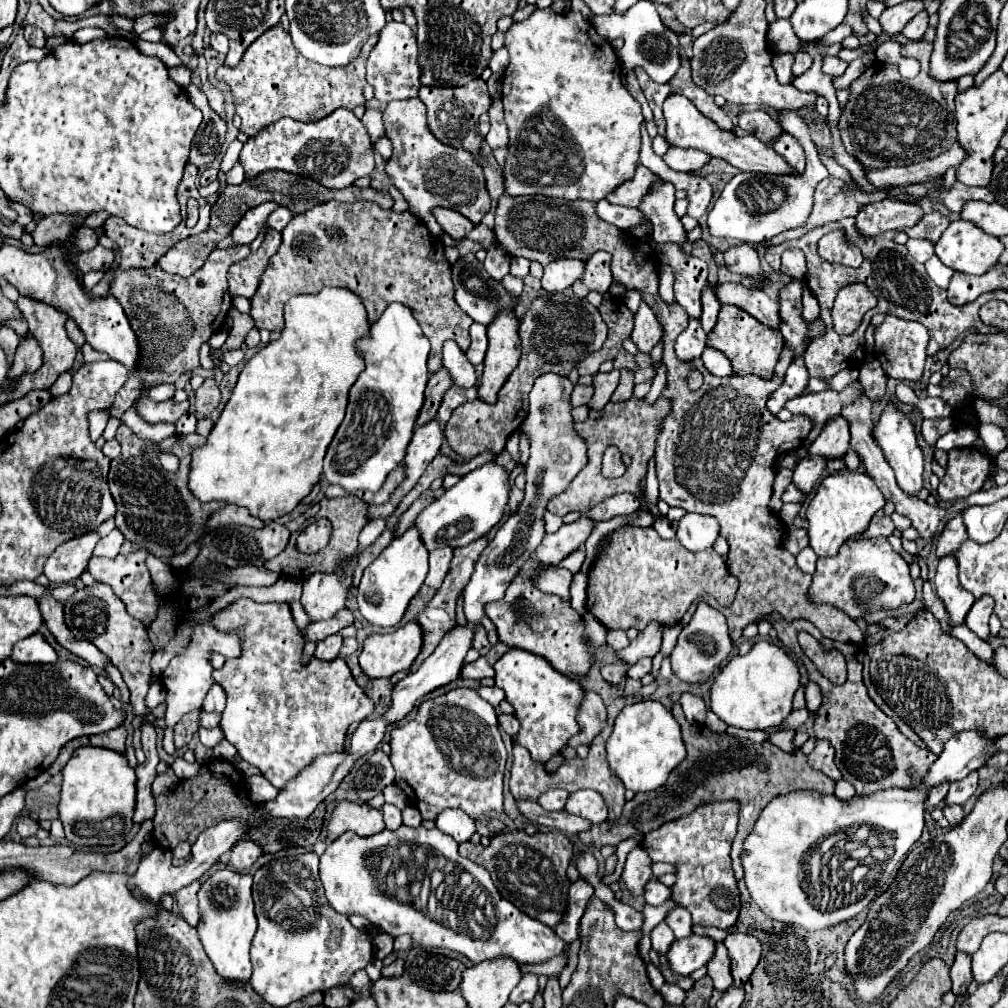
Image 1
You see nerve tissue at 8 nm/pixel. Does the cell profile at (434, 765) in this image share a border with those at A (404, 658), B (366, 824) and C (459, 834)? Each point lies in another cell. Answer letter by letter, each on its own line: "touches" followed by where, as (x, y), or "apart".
A: apart
B: apart
C: touches (459, 809)

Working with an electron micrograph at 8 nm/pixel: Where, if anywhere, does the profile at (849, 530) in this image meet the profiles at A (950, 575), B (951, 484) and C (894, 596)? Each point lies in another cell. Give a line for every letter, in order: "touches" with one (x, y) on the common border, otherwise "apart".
A: apart
B: apart
C: touches (831, 555)

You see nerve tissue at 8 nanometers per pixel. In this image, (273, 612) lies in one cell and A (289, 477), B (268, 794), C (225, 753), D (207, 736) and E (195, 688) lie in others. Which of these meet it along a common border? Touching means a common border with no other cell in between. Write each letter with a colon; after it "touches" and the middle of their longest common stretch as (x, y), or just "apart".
A: apart
B: touches (270, 782)
C: touches (232, 744)
D: touches (222, 731)
E: touches (229, 631)

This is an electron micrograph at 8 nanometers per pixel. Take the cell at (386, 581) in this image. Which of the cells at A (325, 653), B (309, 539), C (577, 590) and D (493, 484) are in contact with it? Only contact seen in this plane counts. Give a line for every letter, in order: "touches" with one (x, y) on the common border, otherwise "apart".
A: apart
B: apart
C: apart
D: touches (420, 536)

